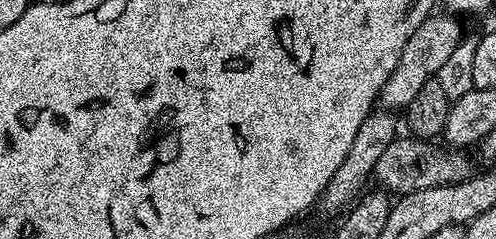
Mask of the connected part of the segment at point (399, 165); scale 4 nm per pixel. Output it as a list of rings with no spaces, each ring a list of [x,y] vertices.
[[[398,135],[394,137],[391,143],[387,143],[387,151],[383,151],[383,155],[379,155],[379,161],[375,163],[373,168],[373,177],[375,181],[381,184],[378,186],[390,194],[404,195],[406,193],[414,193],[415,191],[423,191],[427,187],[454,185],[474,176],[475,168],[473,169],[472,163],[461,154],[464,152],[458,151],[453,147],[440,147],[441,149],[436,149],[433,145],[436,144],[426,143],[424,140],[412,135]]]

